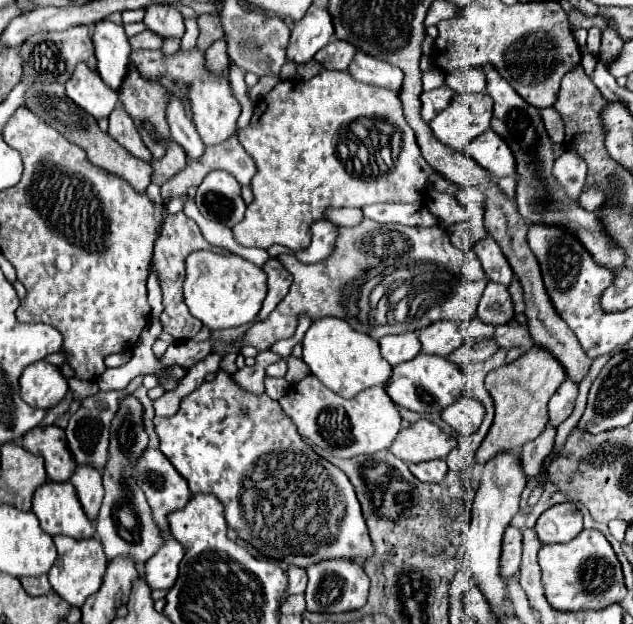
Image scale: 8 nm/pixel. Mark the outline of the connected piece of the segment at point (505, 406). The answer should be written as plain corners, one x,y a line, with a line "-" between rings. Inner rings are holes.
540,346
530,348
524,356
520,356
512,364
492,370
486,376
486,390
494,400
496,414
486,438
482,440
480,448
474,454
474,460
482,466
502,452
520,454
520,448
526,442
538,438
548,426
546,418
548,400
564,380
566,374
562,374
562,366
558,366
558,362
554,362
554,358
550,358
550,354
546,354

